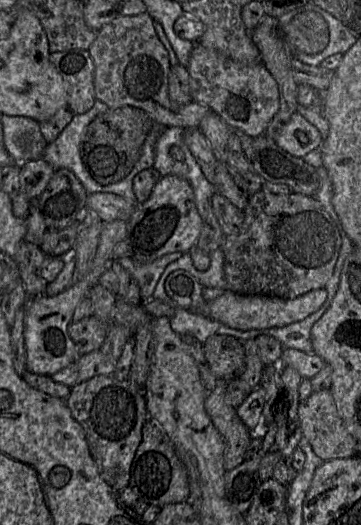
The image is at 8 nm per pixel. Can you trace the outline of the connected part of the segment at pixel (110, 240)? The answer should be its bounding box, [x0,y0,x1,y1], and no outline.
[23,220,127,376]

